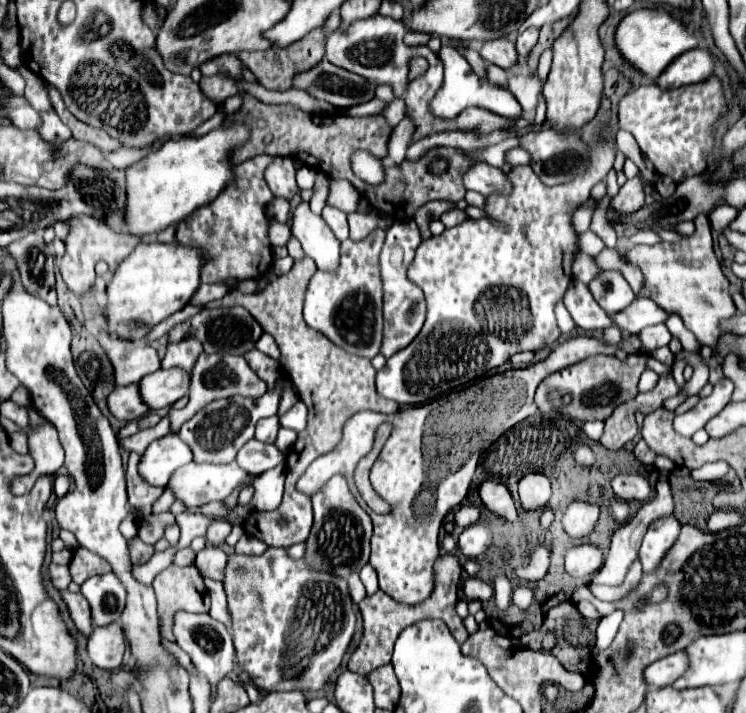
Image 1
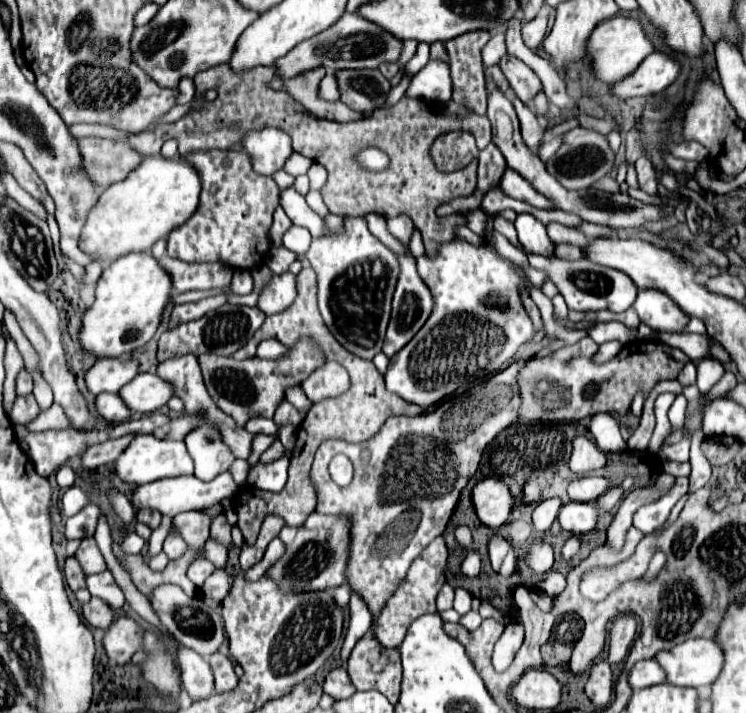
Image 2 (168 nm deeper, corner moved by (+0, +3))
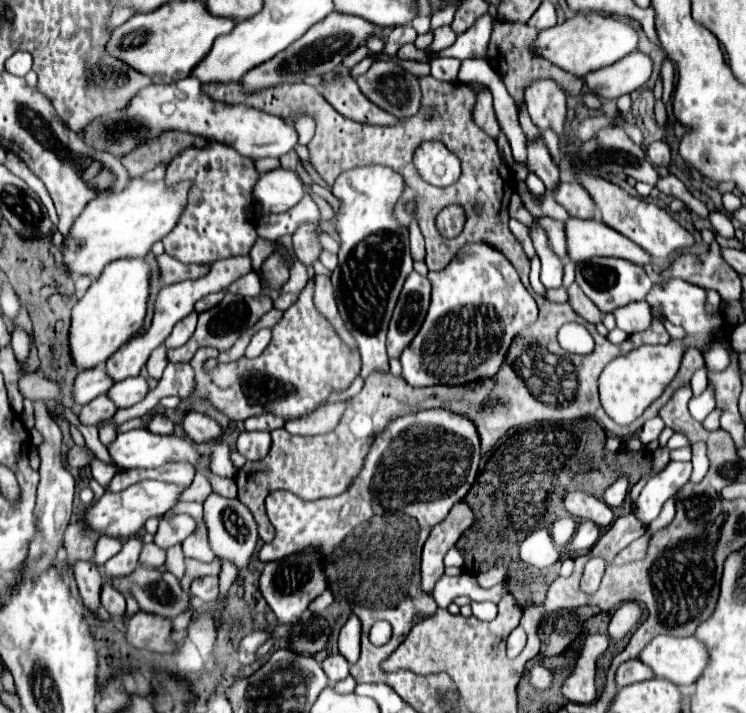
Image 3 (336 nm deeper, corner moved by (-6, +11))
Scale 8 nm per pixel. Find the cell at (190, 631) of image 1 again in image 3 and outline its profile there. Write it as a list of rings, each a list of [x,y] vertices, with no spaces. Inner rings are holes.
[[[138,567],[132,575],[112,581],[112,585],[118,585],[122,593],[132,593],[142,611],[168,619],[184,613],[188,603],[194,599],[172,573],[158,573],[148,567]]]

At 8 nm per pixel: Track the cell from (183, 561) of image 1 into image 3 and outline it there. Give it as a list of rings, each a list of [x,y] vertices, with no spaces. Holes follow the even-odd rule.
[[[148,543],[144,545],[142,553],[140,553],[140,563],[144,563],[144,567],[160,567],[166,561],[166,551],[160,549],[156,543]]]

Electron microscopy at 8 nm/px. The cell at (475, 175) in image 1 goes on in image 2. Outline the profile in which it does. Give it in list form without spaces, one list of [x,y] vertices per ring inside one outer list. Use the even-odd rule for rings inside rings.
[[[506,169],[504,175],[502,175],[502,181],[500,181],[500,189],[514,197],[514,199],[520,199],[520,201],[526,201],[538,209],[554,209],[556,205],[548,199],[548,197],[542,197],[522,175],[514,173],[514,169]]]

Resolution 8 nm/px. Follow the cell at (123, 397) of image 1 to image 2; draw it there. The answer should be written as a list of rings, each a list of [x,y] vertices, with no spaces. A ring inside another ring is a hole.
[[[102,393],[96,397],[96,411],[102,419],[106,419],[108,423],[122,423],[126,419],[130,419],[130,411],[126,411],[124,401],[114,395],[114,393]]]

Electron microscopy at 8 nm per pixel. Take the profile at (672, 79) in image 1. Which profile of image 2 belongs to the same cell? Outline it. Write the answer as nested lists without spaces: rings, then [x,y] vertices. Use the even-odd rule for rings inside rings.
[[[664,53],[648,55],[630,77],[612,85],[612,95],[618,99],[646,97],[664,91],[680,73],[680,65]]]

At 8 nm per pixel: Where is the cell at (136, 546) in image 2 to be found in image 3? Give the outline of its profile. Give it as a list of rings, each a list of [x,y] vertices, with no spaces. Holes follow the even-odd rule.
[[[100,537],[98,545],[96,545],[96,555],[94,555],[94,563],[96,565],[104,565],[110,557],[114,557],[116,553],[120,553],[122,549],[122,539],[120,537]]]

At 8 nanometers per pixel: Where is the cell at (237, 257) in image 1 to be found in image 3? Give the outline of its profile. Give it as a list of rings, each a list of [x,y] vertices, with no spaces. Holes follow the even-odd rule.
[[[208,139],[202,149],[188,147],[178,153],[168,165],[166,185],[172,187],[185,179],[192,179],[194,185],[178,225],[162,239],[166,253],[182,263],[214,263],[232,255],[248,255],[258,239],[250,211],[254,205],[252,189],[260,175],[252,159],[212,139]]]

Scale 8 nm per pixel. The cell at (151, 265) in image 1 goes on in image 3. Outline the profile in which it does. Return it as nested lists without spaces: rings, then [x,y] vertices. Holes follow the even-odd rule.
[[[144,257],[118,259],[104,267],[102,275],[90,285],[86,295],[72,309],[70,349],[72,361],[78,369],[92,369],[104,365],[112,353],[118,351],[136,331],[142,329],[150,295],[150,265]]]

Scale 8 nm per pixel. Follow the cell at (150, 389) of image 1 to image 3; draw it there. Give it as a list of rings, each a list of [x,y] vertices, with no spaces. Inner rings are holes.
[[[142,375],[128,377],[124,381],[118,381],[108,391],[108,397],[116,403],[118,409],[132,407],[138,401],[142,401],[146,395],[148,395],[148,379],[142,377]]]

